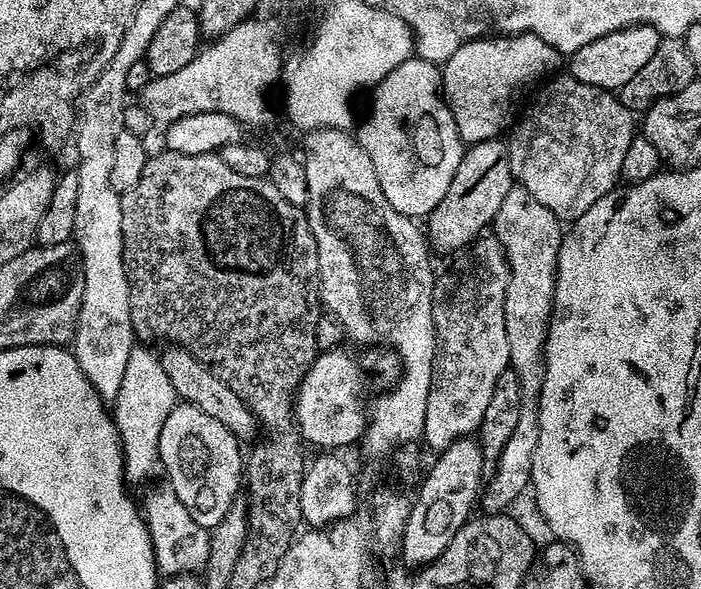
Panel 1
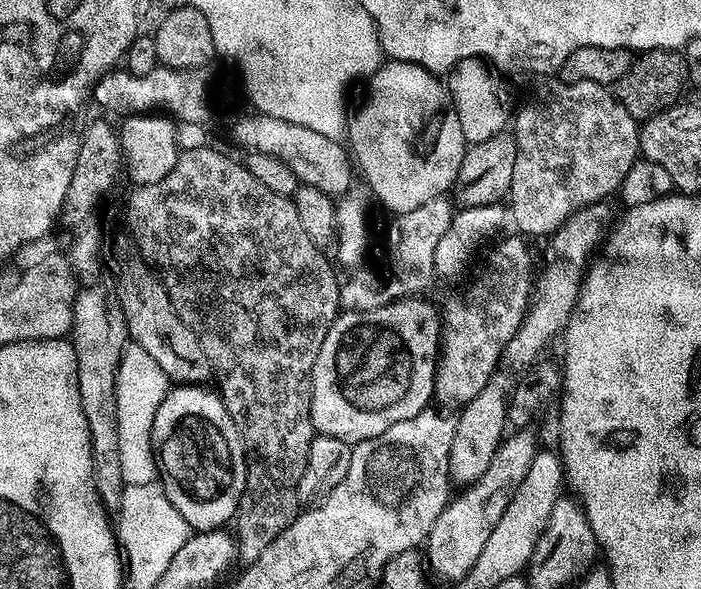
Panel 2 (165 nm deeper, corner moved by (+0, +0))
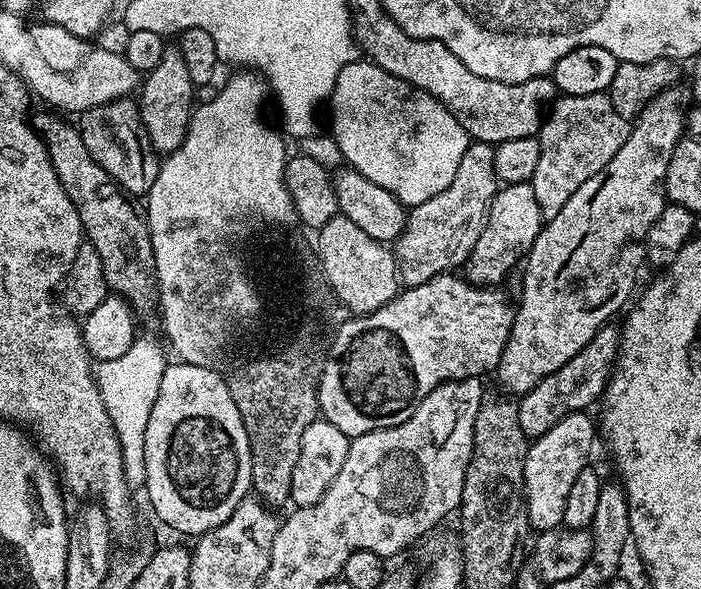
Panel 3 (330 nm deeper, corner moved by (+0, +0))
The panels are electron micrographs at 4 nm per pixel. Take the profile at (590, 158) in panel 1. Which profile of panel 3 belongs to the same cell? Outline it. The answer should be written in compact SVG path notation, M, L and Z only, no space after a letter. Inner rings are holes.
M603 92L585 96L561 95L551 105L540 125L538 166L530 181L538 210L545 221L554 218L574 190L586 182L586 178L594 178L594 174L622 150L622 142L626 142L629 131L630 122L614 110L610 98Z

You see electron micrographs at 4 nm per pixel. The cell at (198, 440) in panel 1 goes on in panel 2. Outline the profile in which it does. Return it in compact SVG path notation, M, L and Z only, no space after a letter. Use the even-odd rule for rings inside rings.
M176 386L173 387L162 402L162 406L158 406L158 414L154 414L154 430L152 431L152 446L155 449L156 462L159 465L159 479L164 485L164 493L166 498L170 498L170 502L174 504L174 510L178 510L178 514L182 514L182 518L186 518L186 522L196 532L211 532L220 530L225 527L224 524L233 519L236 515L236 507L240 505L240 499L244 493L246 486L246 478L248 477L248 463L244 461L244 443L240 437L238 426L234 422L234 418L230 418L230 414L226 410L224 400L215 391L212 392L208 386Z

